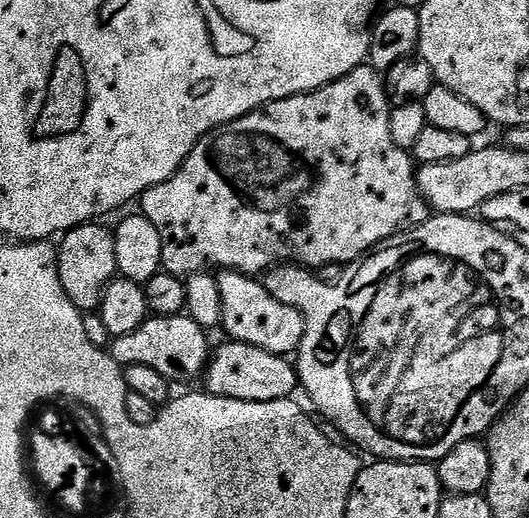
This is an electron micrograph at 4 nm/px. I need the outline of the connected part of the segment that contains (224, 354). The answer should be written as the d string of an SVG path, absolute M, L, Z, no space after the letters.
M223 341L216 351L214 348L207 364L206 379L206 394L254 403L290 399L299 387L299 372L290 358L234 341Z

